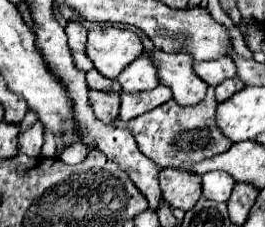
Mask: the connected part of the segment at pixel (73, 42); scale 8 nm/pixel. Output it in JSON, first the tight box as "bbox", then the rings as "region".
{"bbox":[66,21,92,71],"region":[[[68,21],[66,25],[66,35],[68,35],[68,47],[74,59],[74,65],[78,65],[82,71],[90,71],[92,63],[88,59],[88,55],[84,53],[84,45],[86,45],[86,27],[82,27],[78,21]]]}

